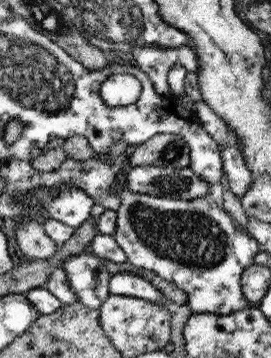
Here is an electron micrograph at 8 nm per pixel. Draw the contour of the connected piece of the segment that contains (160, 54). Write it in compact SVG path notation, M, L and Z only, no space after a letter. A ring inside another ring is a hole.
M157 44L135 46L130 53L132 62L150 78L155 92L160 95L170 95L167 75L176 65L183 66L188 72L198 71L196 53L190 47L162 48Z

